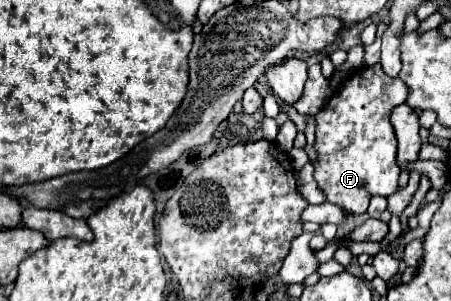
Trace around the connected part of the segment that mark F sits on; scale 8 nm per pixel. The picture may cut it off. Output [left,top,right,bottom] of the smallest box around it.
[314,64,408,214]

